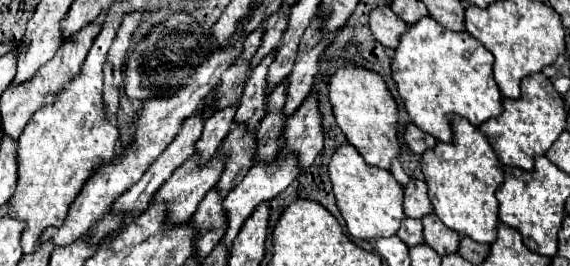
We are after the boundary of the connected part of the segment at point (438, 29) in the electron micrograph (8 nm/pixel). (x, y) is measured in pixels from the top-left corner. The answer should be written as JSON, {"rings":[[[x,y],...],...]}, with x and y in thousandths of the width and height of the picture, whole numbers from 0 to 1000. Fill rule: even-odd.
{"rings":[[[742,64],[735,86],[718,94],[718,117],[704,139],[704,162],[693,184],[686,267],[718,440],[735,485],[760,508],[767,530],[777,530],[777,538],[795,530],[788,432],[816,440],[826,470],[840,477],[851,447],[861,447],[865,432],[882,425],[882,395],[879,395],[882,357],[865,297],[865,207],[823,124],[788,117],[756,64]]]}

